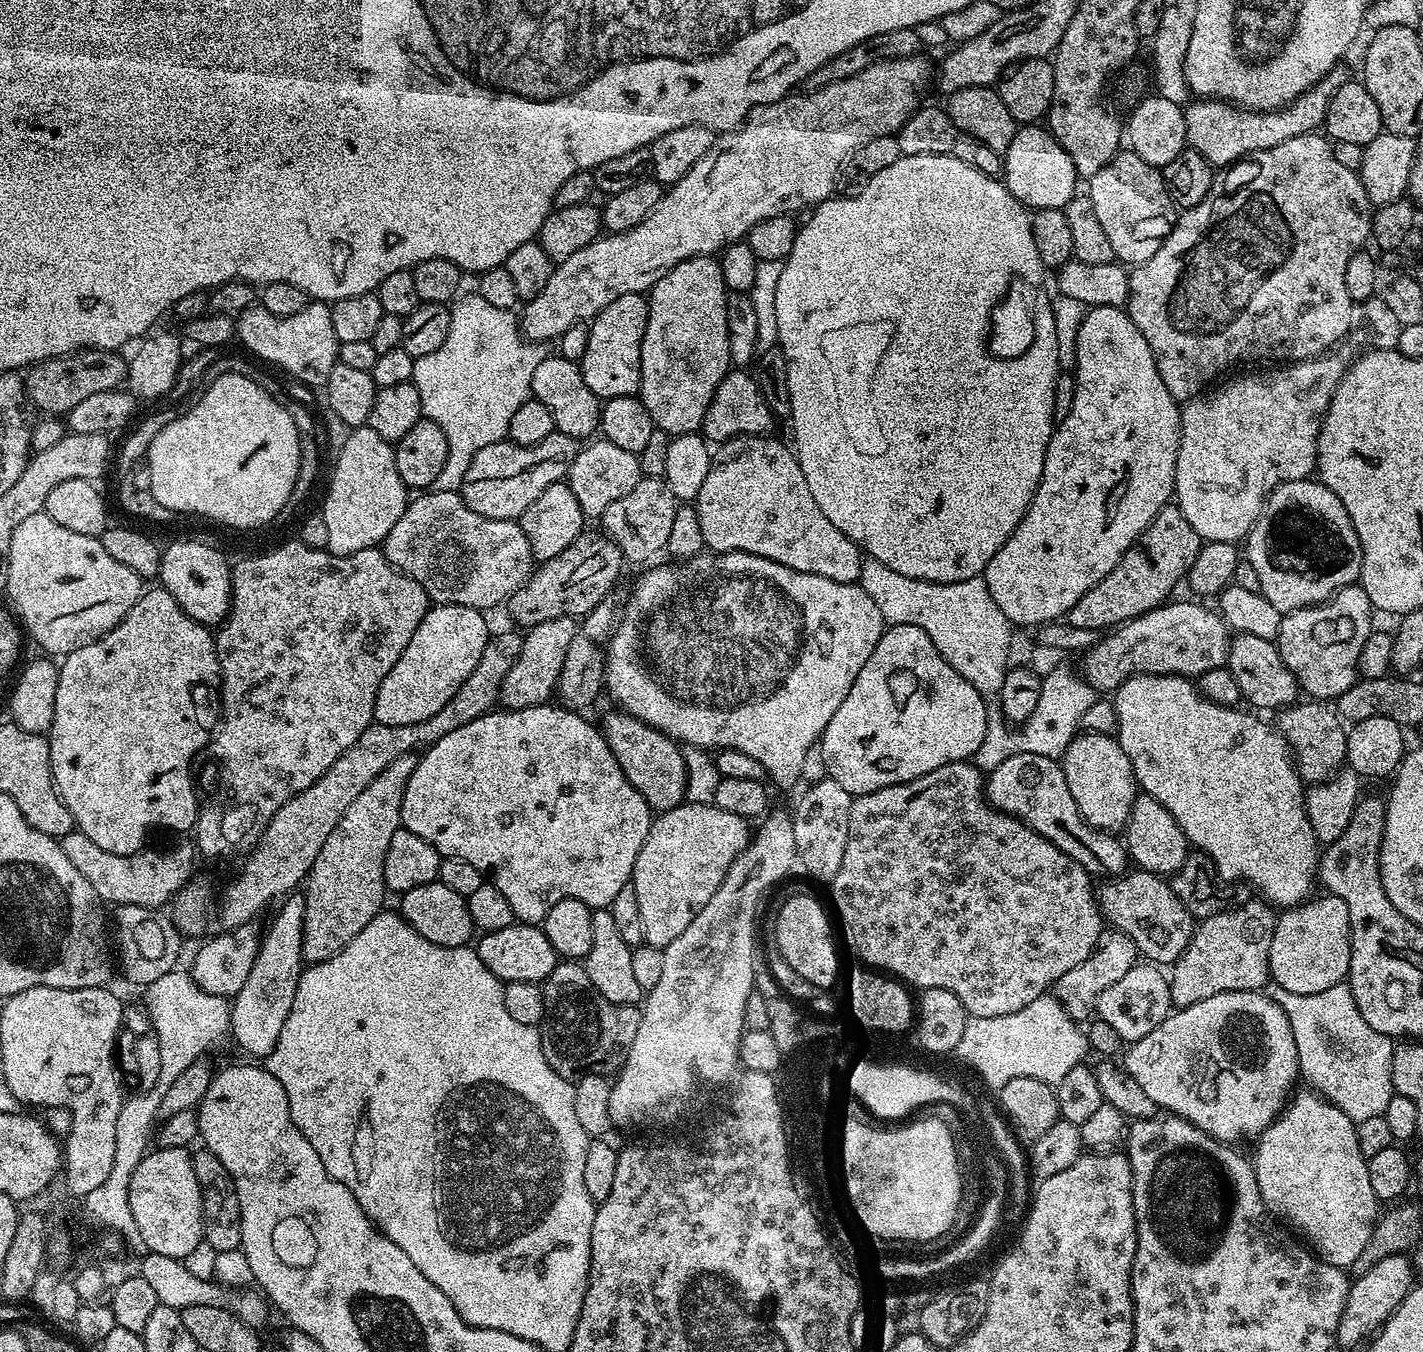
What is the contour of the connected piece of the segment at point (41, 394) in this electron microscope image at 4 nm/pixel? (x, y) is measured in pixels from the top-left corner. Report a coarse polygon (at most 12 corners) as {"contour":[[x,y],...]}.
{"contour":[[85,348],[31,365],[29,405],[66,414],[119,389],[128,360]]}

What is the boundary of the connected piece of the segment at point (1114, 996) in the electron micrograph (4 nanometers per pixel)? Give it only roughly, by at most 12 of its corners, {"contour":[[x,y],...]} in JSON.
{"contour":[[1137,962],[1103,990],[1095,1015],[1126,1042],[1173,1011],[1163,967]]}

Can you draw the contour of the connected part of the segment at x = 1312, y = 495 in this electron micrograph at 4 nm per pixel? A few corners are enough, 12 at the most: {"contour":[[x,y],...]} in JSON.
{"contour":[[1319,479],[1278,485],[1246,537],[1281,614],[1360,579],[1362,546]]}

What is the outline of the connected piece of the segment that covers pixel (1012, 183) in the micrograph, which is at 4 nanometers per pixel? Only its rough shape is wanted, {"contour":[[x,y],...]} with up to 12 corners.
{"contour":[[1039,123],[1017,127],[1002,183],[1029,210],[1078,192],[1070,154]]}

